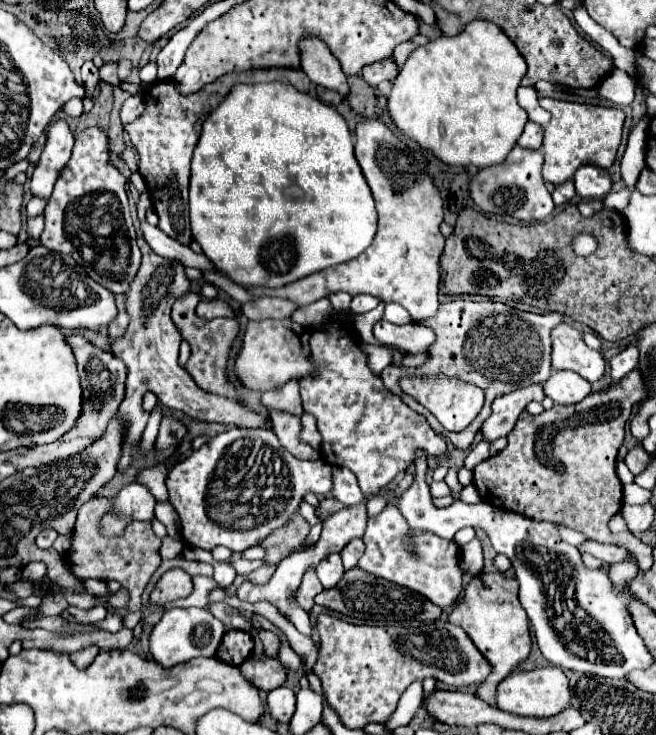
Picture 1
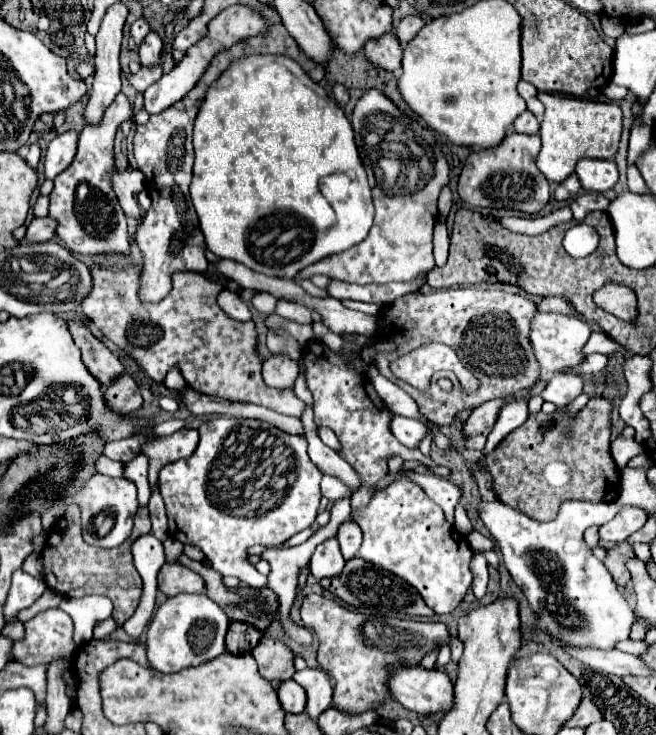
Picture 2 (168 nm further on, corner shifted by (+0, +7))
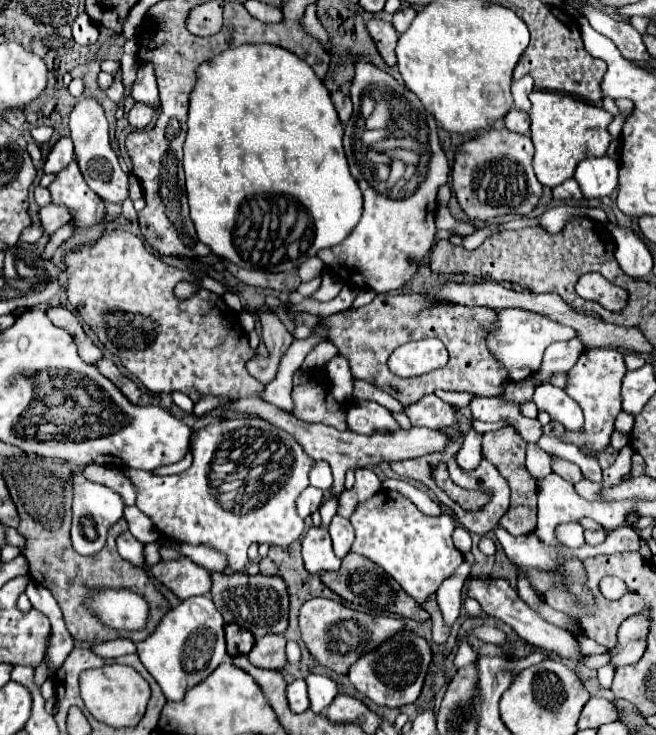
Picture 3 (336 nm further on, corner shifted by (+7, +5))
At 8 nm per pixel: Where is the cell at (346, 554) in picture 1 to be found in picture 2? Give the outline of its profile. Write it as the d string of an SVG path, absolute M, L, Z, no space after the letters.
M347 520L347 522L343 522L339 526L337 540L341 544L341 552L343 552L343 558L345 560L351 560L357 554L359 546L361 546L361 538L363 538L361 528L353 520Z

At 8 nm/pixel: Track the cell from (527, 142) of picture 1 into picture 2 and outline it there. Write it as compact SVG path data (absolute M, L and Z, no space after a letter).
M525 110L525 112L513 122L513 128L515 128L515 132L521 132L521 134L537 134L537 132L539 132L539 120L537 120L529 110Z

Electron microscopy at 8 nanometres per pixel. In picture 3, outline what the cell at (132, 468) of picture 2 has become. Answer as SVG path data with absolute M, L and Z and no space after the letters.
M86 466L84 468L84 478L104 484L108 488L114 488L126 506L134 506L136 504L136 486L132 484L132 480L128 480L128 476L122 474L122 468L114 468L114 466Z

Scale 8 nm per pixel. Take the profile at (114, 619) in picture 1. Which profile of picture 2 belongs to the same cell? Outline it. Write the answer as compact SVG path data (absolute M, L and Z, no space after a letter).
M43 610L25 622L25 638L13 642L17 660L25 666L49 664L55 658L71 658L77 652L73 644L73 620L63 610Z

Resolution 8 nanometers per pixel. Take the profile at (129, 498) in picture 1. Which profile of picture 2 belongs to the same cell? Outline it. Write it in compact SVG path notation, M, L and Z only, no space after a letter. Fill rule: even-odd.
M95 474L91 476L81 490L69 495L57 502L55 502L49 509L44 511L41 515L41 523L46 531L51 530L54 527L54 523L62 516L62 510L67 504L77 504L81 508L81 530L83 530L83 540L89 544L89 546L95 546L95 548L115 548L119 544L123 544L129 534L131 534L131 528L133 528L133 516L139 508L137 504L137 488L133 482L125 480L125 478L111 478L111 476L101 476L101 474ZM101 512L107 512L111 518L113 518L113 526L111 530L105 534L105 536L99 536L99 520L97 516Z

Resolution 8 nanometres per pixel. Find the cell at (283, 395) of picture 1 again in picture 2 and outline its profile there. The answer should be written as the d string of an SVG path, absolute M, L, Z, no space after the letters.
M271 354L263 362L263 380L273 388L293 386L297 374L299 374L297 362L291 360L287 354Z

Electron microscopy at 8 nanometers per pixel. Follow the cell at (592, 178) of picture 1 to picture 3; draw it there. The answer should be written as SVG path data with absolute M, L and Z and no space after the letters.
M608 156L586 158L576 166L574 178L586 198L604 198L618 186L618 162Z

